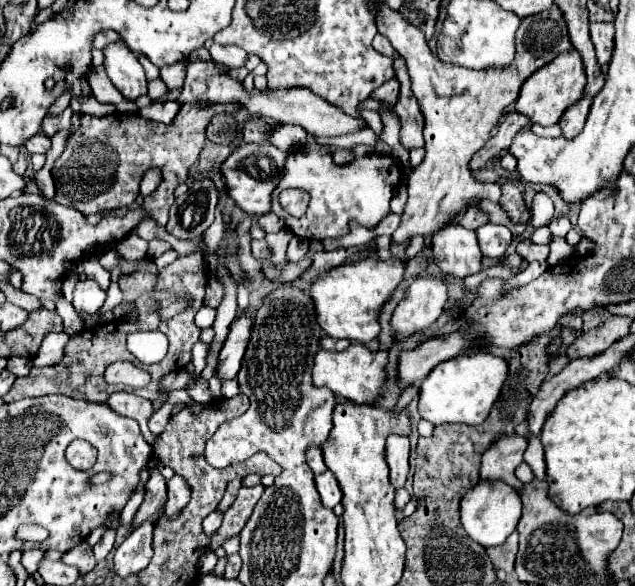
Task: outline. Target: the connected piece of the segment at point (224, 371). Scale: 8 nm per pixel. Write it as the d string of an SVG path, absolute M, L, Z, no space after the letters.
M250 307L250 311L244 317L234 319L230 327L230 333L220 349L220 361L216 367L216 377L220 381L234 379L238 375L240 363L248 345L248 331L252 329L252 315L254 315L254 309Z

